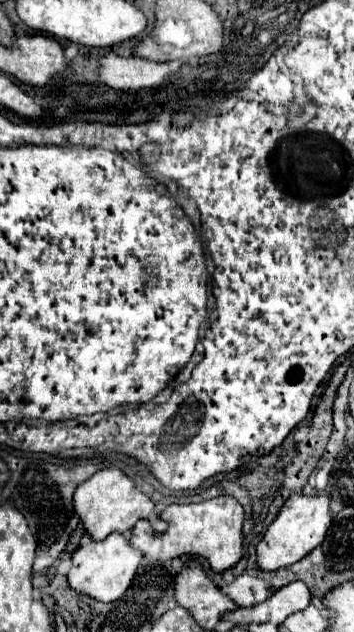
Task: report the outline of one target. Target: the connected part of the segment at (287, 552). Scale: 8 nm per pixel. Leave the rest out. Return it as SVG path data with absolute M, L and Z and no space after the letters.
M329 491L323 493L295 493L291 495L285 505L281 507L277 519L269 525L267 533L257 545L257 565L263 571L277 571L279 567L289 567L301 561L311 549L321 545L325 533L331 525L333 513L329 509L331 495Z

